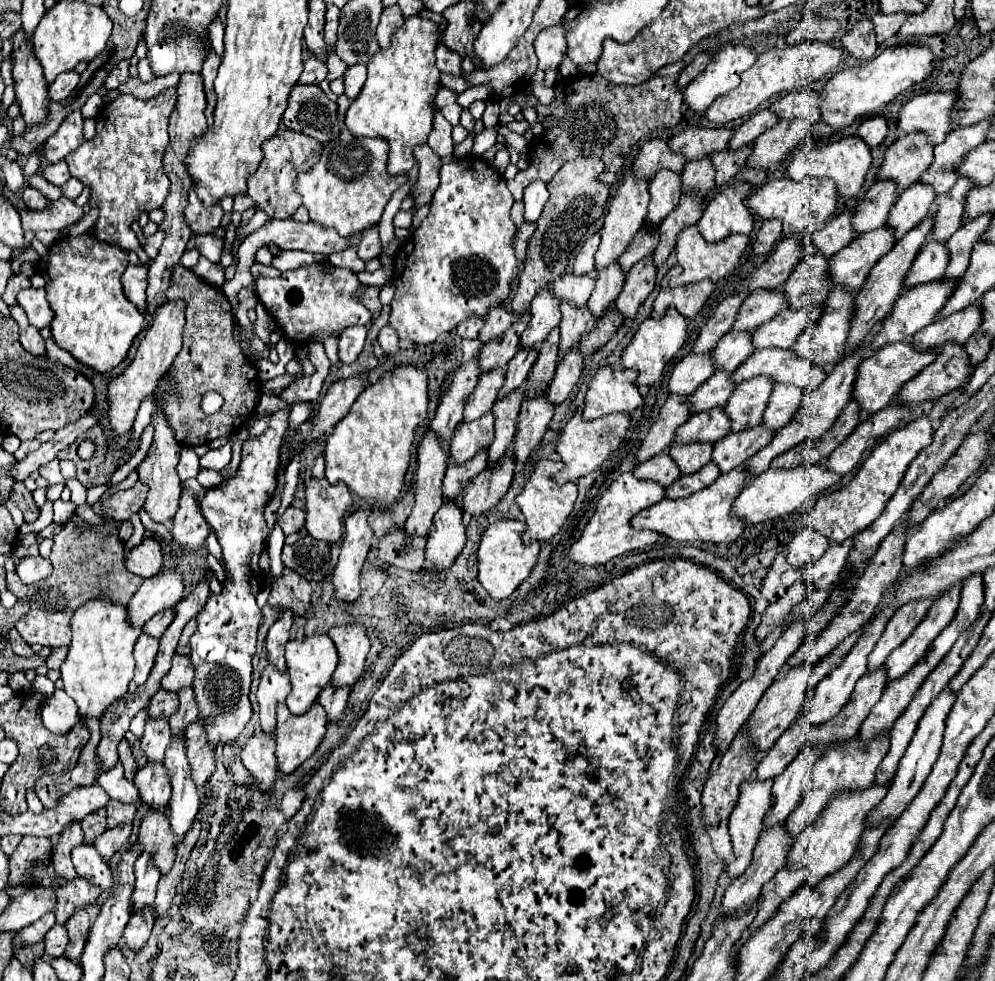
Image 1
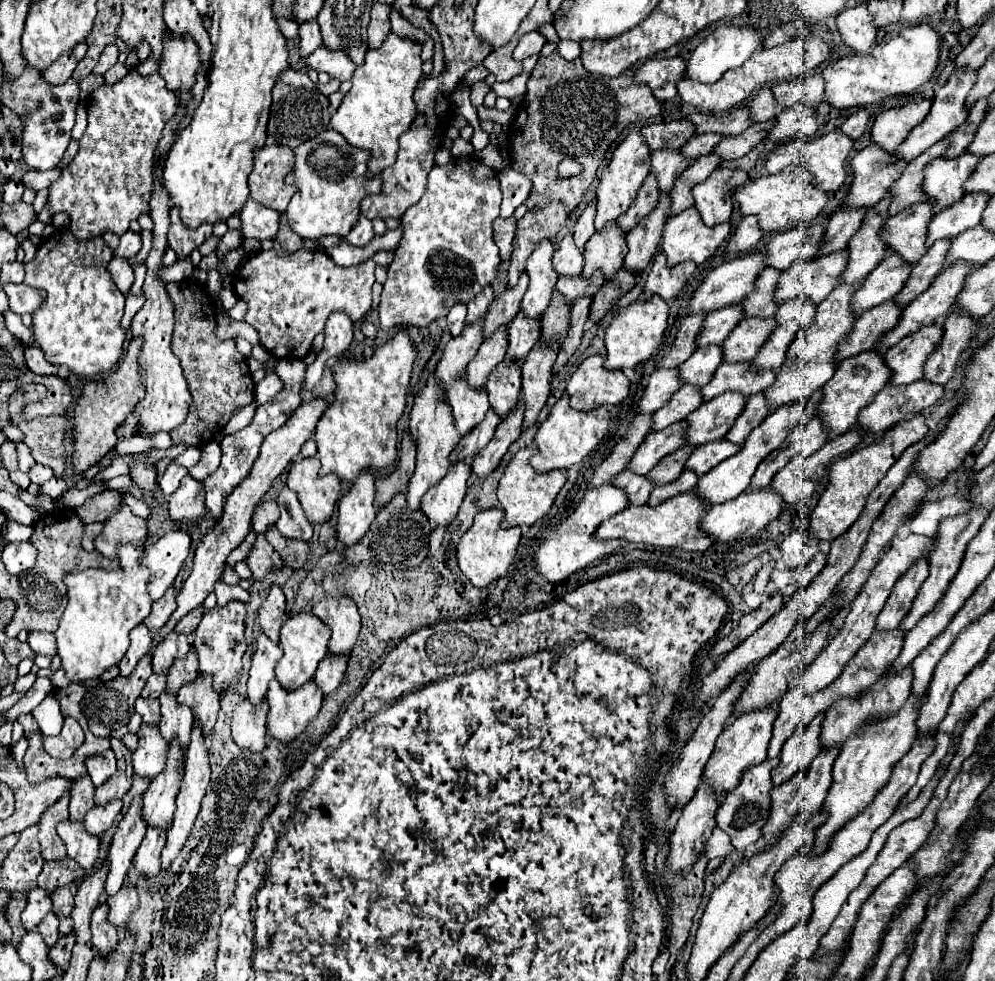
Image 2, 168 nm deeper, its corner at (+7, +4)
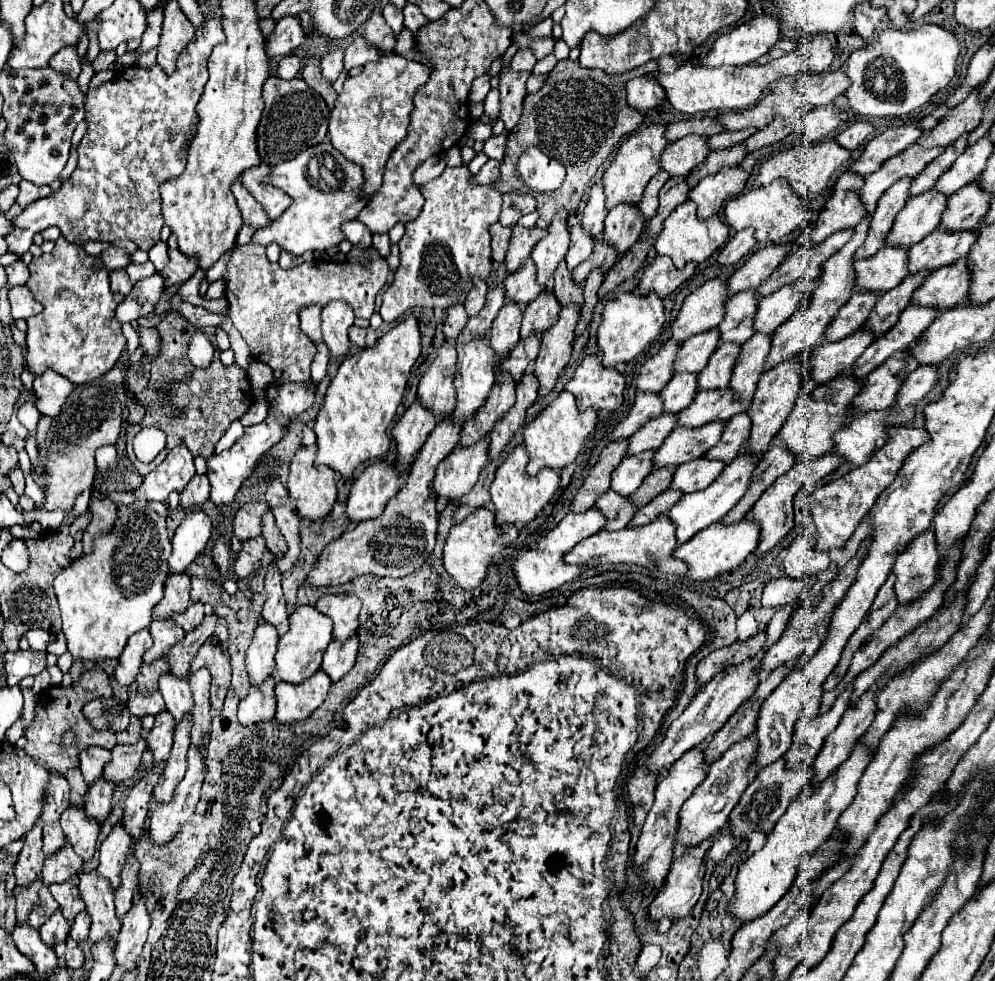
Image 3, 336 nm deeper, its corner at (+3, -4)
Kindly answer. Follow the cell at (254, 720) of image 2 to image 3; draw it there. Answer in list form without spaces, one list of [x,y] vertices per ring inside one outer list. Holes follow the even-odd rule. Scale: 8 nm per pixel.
[[[268,678],[262,686],[250,686],[248,696],[238,706],[238,720],[242,726],[268,722],[274,718],[276,698],[274,698],[274,678]]]

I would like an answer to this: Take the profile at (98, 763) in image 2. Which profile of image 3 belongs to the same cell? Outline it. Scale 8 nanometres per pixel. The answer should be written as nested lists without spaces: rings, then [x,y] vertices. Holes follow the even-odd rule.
[[[90,748],[80,754],[80,772],[84,774],[84,780],[88,784],[94,784],[98,778],[102,778],[104,766],[110,762],[112,754],[110,750],[102,748]]]

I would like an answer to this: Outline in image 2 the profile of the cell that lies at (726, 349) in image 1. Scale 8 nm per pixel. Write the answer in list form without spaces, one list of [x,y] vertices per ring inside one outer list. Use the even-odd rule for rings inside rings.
[[[720,346],[700,348],[678,368],[680,382],[692,384],[692,386],[704,386],[706,382],[710,382],[714,370],[720,364],[722,364],[722,348]]]

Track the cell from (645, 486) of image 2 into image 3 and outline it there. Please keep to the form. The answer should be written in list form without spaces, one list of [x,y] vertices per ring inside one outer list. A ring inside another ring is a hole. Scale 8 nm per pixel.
[[[608,490],[602,494],[602,498],[596,502],[596,508],[606,514],[606,528],[608,530],[620,530],[630,524],[638,508],[628,496],[616,494],[614,490]]]

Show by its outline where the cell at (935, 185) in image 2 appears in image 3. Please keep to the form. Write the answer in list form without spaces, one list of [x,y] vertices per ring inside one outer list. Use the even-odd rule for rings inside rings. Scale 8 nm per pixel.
[[[936,188],[908,198],[890,230],[890,238],[886,238],[886,244],[908,248],[926,238],[932,230],[938,228],[946,210],[946,202],[948,196],[940,194]]]

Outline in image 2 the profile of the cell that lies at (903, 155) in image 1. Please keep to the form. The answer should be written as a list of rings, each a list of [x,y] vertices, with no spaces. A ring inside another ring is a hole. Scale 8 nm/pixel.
[[[876,144],[860,150],[854,160],[850,160],[854,180],[846,198],[842,200],[844,208],[870,208],[882,200],[890,184],[906,168],[906,160],[896,160],[892,154],[880,150]]]

